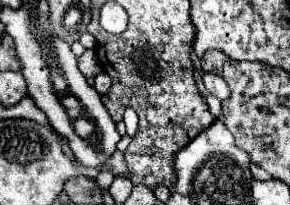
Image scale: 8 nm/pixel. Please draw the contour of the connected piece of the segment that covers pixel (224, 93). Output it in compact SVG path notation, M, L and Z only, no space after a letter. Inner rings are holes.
M204 73L204 87L214 95L218 97L220 101L228 99L230 97L230 89L226 85L226 81L220 77L220 75L214 75L214 73Z

